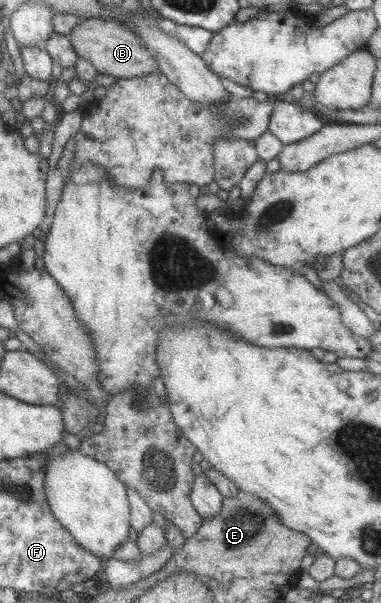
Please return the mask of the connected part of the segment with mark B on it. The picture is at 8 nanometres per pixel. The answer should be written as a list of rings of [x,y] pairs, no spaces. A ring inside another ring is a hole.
[[[84,19],[69,34],[72,46],[79,58],[83,58],[103,75],[113,75],[116,80],[157,74],[158,67],[151,52],[143,46],[141,38],[134,29],[122,25],[119,21],[105,19]]]

